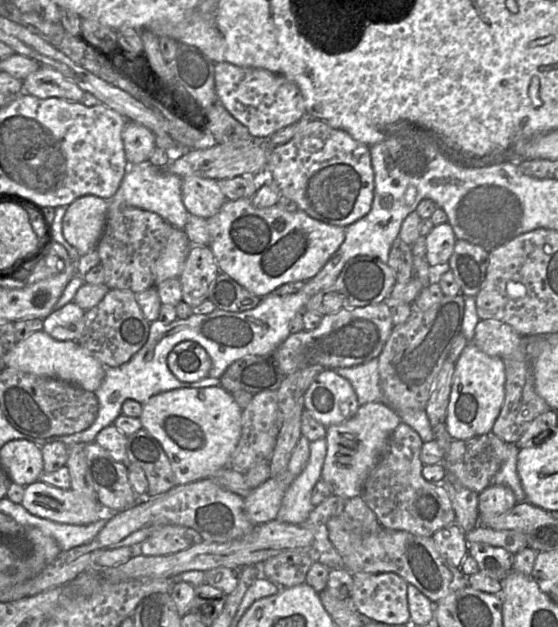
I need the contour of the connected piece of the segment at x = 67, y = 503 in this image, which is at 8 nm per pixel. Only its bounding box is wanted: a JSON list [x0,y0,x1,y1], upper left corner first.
[20,479,112,525]

